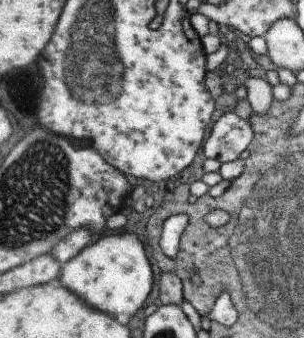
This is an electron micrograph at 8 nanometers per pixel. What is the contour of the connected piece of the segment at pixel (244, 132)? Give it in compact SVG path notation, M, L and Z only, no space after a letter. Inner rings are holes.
M226 113L212 127L212 135L204 143L206 158L220 163L235 161L249 150L254 141L253 123L241 119L235 113Z

